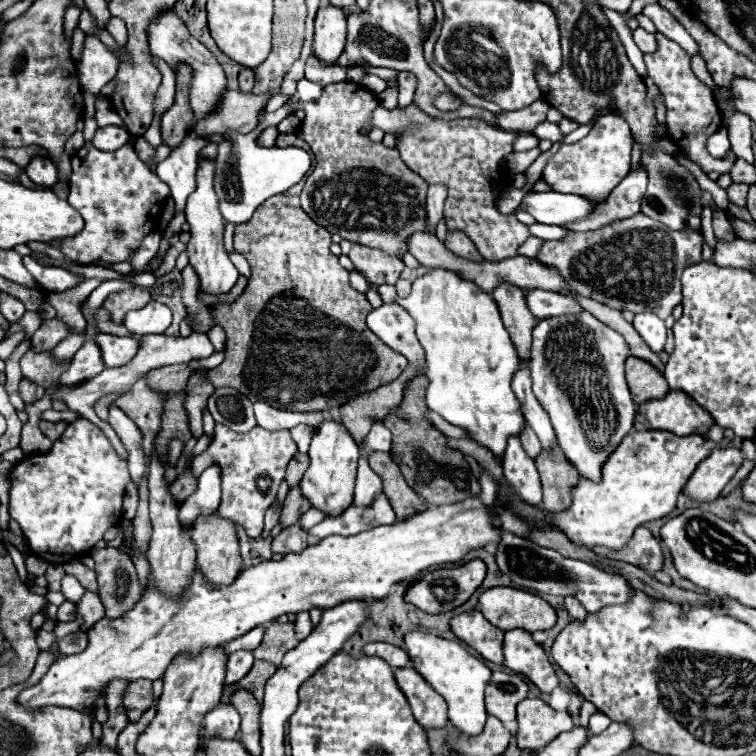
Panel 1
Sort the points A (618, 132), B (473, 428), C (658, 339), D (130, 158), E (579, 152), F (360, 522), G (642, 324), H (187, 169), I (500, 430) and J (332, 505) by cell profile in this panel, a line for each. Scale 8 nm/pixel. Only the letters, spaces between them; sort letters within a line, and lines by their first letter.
A E
B I
C G
D
F
H
J

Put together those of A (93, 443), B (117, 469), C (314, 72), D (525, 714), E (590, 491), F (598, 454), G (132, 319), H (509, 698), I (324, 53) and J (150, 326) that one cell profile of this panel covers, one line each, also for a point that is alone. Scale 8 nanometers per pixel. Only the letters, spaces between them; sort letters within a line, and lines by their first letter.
A B
C
D
E
F
G J
H
I

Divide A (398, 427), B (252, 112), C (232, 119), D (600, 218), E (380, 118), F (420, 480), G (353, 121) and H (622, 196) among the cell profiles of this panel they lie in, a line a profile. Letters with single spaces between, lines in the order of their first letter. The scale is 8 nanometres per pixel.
A F
B C
D H
E
G

